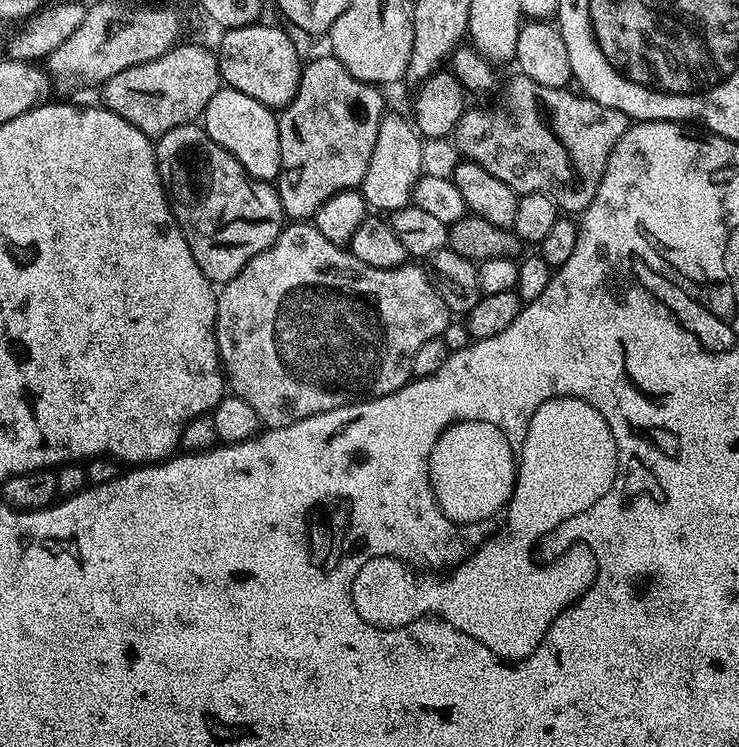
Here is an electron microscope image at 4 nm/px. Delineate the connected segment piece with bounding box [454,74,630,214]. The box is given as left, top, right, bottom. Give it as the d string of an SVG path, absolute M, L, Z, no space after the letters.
M519 74L513 76L514 78L508 90L508 116L495 116L492 112L479 112L478 109L469 107L455 130L454 141L456 140L457 146L464 151L462 154L465 159L474 160L484 170L490 170L490 174L494 174L494 178L499 178L501 182L506 182L506 186L513 188L520 196L537 192L556 203L556 207L561 213L583 213L584 209L590 206L590 202L594 202L594 194L598 193L598 186L602 182L603 175L606 174L607 160L610 158L611 152L619 140L630 127L630 117L622 114L622 110L614 110L610 106L602 106L597 100L592 100L589 96L583 95L579 91L576 91L576 93L568 88L538 86L538 82L534 82L534 78L526 78Z

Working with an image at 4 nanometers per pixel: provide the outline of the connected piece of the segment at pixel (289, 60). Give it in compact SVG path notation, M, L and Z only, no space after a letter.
M265 22L247 24L241 28L229 28L223 33L218 47L220 79L234 90L262 102L262 106L282 110L298 90L302 59L296 53L296 44L280 28L271 28Z

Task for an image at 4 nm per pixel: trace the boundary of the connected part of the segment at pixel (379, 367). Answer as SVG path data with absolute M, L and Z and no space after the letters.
M288 222L278 234L278 238L262 254L250 258L246 266L233 280L219 289L216 298L216 345L220 351L220 362L226 377L227 387L231 395L242 398L242 402L253 408L258 414L261 425L265 429L281 428L302 422L314 414L329 412L347 404L355 404L361 400L370 400L373 396L385 396L396 392L413 379L412 359L415 352L425 344L445 335L450 313L446 302L434 290L432 279L427 271L416 262L400 264L397 268L375 268L366 266L366 262L358 262L354 254L347 248L325 238L312 222Z

